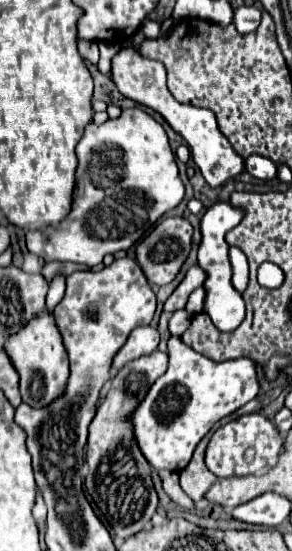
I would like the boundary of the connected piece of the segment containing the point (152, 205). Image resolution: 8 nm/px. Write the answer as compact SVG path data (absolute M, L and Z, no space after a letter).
M142 108L122 110L120 118L106 120L100 126L96 126L94 122L88 124L76 148L76 154L78 170L72 212L60 224L50 226L48 230L32 230L26 234L28 250L44 258L46 262L62 260L96 266L106 254L114 254L118 250L128 250L130 246L134 246L156 224L160 216L164 216L168 210L176 208L184 200L186 190L178 176L178 166L174 160L174 152L170 150L168 136L164 128Z

